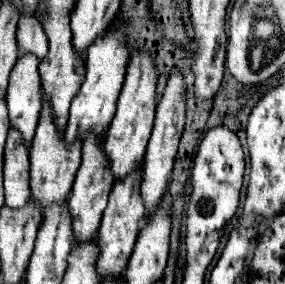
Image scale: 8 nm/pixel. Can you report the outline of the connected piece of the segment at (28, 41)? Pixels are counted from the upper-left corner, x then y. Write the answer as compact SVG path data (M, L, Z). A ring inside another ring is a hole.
M21 16L19 28L17 28L17 42L21 54L35 54L39 60L45 58L47 52L47 36L37 22L35 16Z

